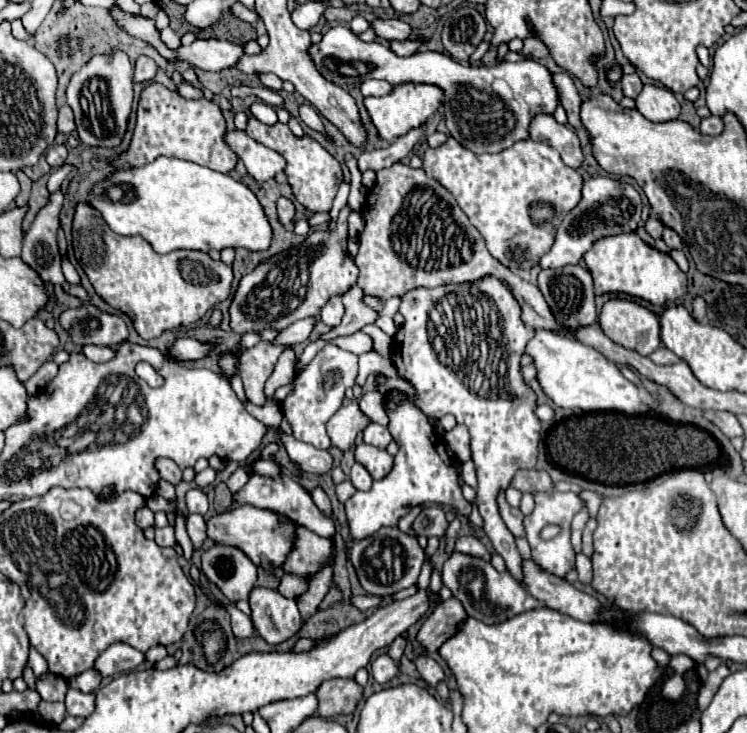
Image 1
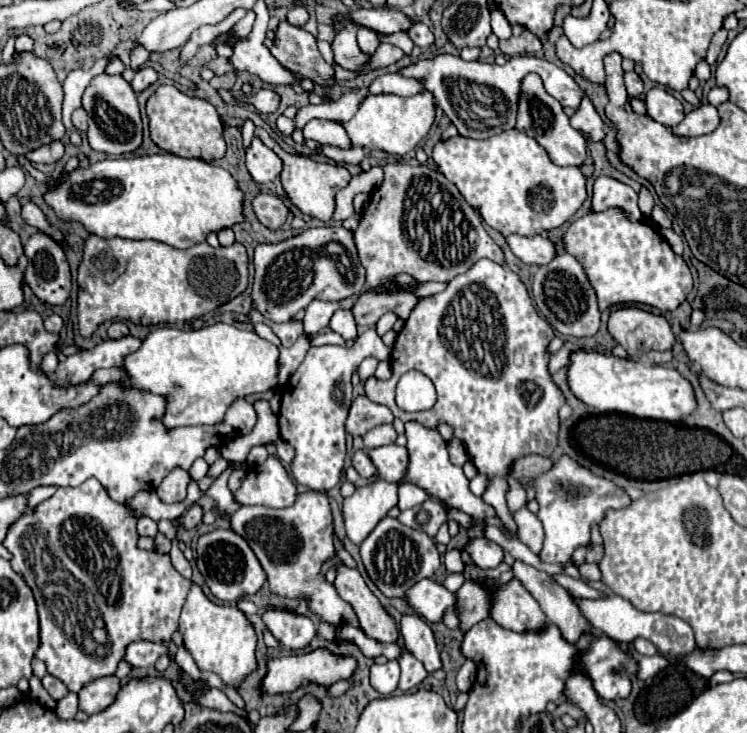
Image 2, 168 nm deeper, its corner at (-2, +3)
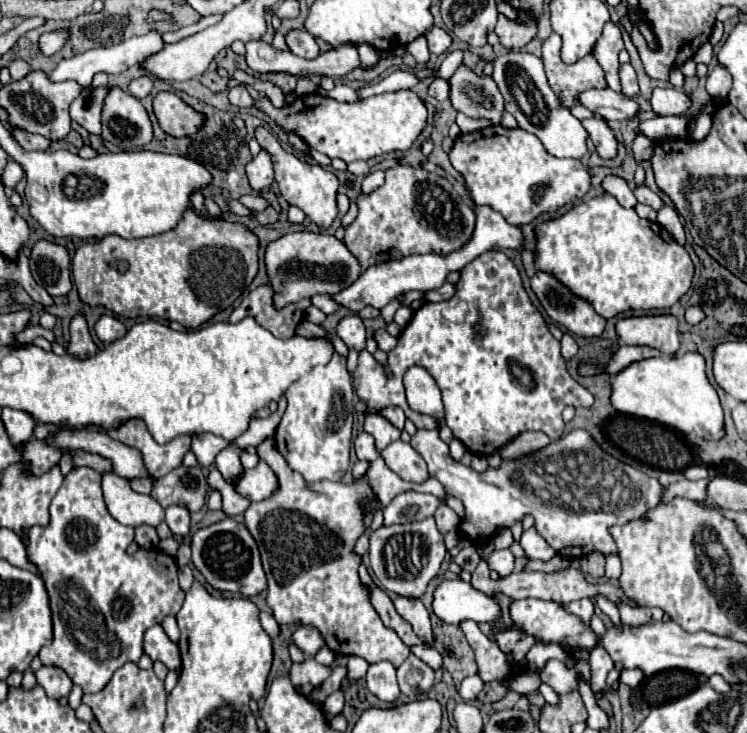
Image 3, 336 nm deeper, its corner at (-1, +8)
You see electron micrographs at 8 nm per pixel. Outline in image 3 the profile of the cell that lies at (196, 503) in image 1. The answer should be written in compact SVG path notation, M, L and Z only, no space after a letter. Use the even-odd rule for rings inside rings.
M181 505L167 507L165 523L169 525L169 529L175 535L183 535L185 537L189 533L189 511L187 511L187 507L181 507Z

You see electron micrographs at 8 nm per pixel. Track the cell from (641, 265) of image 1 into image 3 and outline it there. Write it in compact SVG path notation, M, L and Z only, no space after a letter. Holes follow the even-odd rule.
M607 193L575 205L555 221L541 223L535 263L539 269L555 273L605 319L625 309L667 309L689 291L693 279L687 251L659 223L641 219L635 209L625 209Z

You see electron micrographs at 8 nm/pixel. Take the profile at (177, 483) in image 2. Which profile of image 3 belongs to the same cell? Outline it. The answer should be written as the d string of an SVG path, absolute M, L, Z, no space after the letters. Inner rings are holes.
M177 467L165 477L157 479L151 497L161 505L185 505L189 511L199 511L205 503L207 481L201 467Z

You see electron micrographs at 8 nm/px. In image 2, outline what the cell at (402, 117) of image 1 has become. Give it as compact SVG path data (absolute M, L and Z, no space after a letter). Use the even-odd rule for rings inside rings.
M430 92L416 94L410 98L402 98L396 94L378 94L368 96L360 110L348 120L340 122L350 136L352 148L370 148L370 150L384 150L388 154L408 154L418 142L428 134L434 122L434 96Z

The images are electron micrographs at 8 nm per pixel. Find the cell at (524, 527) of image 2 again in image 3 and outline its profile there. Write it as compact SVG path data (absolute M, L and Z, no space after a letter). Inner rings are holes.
M535 527L523 531L521 535L521 547L525 549L525 555L529 559L541 559L541 561L549 561L551 557L555 557L555 551L547 545L547 541L535 531Z

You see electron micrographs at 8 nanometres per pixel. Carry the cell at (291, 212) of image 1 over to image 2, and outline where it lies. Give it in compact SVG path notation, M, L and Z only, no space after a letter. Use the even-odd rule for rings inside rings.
M276 194L254 196L252 208L254 208L256 218L270 230L278 230L288 216L288 208L284 206L284 202Z

